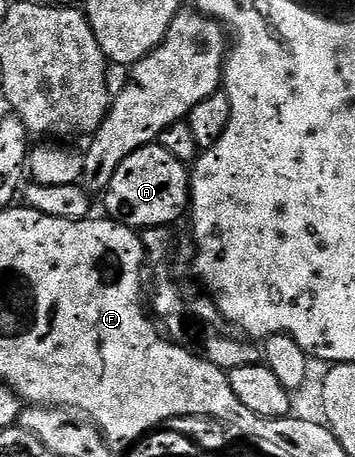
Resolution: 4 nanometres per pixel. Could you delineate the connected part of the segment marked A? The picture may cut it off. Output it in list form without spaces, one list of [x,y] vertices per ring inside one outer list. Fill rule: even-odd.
[[[159,144],[141,146],[138,152],[126,156],[126,160],[122,160],[122,164],[114,172],[114,180],[110,180],[107,190],[102,195],[104,206],[108,209],[105,210],[107,217],[137,232],[158,226],[171,227],[183,214],[185,217],[189,213],[191,200],[192,179],[189,167],[183,162],[174,160],[174,156],[170,156],[170,152],[166,152],[166,148]]]

